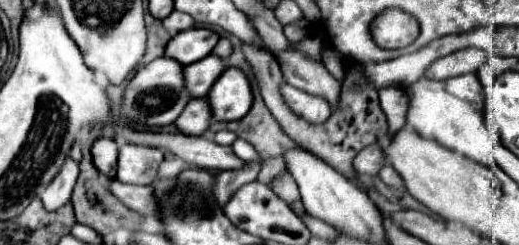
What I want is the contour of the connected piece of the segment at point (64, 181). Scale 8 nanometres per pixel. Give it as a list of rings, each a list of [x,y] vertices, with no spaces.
[[[66,157],[58,175],[52,179],[52,183],[46,187],[46,191],[40,195],[40,199],[48,211],[56,211],[58,207],[62,207],[64,203],[70,201],[76,177],[78,177],[78,163],[72,157]]]

